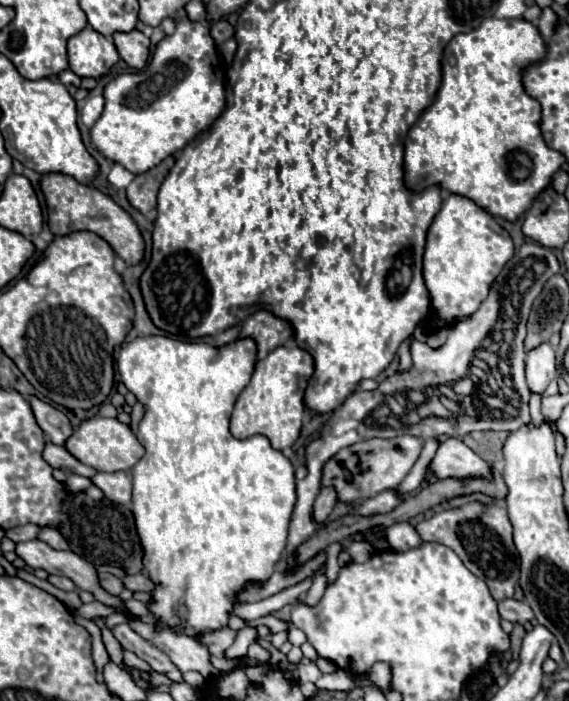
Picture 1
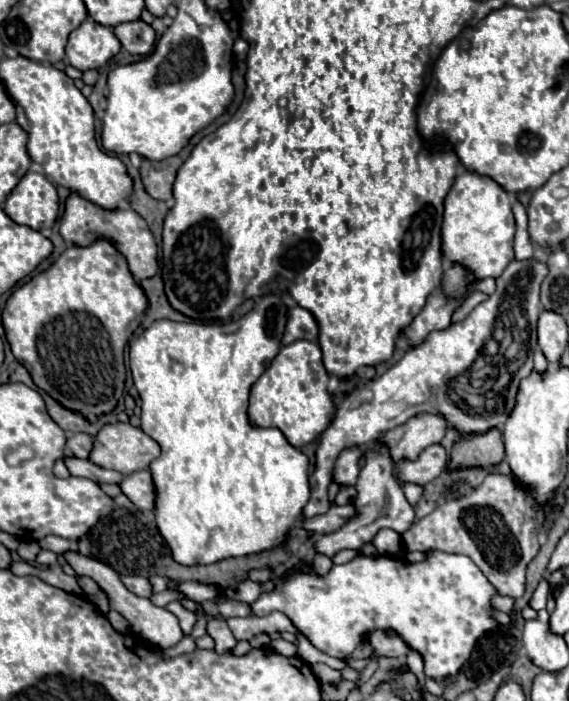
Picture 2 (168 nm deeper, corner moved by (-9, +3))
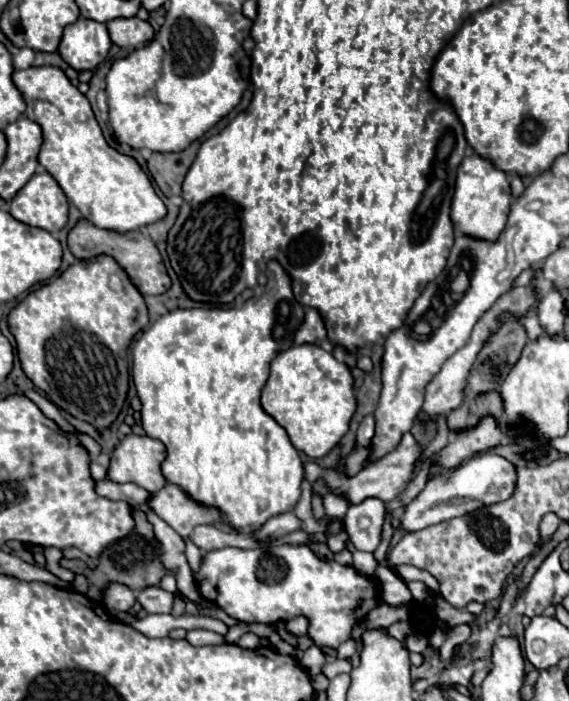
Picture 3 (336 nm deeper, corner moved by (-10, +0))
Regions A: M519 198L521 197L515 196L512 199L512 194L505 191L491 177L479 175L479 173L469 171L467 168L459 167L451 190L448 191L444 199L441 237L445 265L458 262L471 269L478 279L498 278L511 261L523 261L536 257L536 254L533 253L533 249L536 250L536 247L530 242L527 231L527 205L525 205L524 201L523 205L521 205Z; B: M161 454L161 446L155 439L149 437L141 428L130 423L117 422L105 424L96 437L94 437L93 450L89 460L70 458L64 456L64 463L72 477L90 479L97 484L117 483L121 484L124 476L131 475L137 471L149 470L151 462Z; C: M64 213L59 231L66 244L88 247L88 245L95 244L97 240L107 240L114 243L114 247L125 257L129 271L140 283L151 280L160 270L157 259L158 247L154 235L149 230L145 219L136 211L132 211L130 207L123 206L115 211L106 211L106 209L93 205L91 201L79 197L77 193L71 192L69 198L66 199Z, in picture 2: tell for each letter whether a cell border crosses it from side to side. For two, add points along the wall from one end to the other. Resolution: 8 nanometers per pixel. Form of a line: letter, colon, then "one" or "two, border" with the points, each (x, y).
A: two, border (512, 199), (511, 211), (515, 221), (512, 250), (515, 259)
B: two, border (89, 460), (104, 468), (114, 469), (124, 475)
C: one

